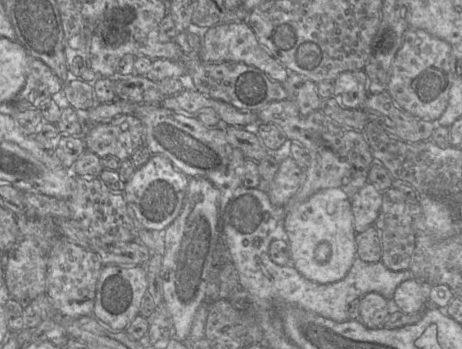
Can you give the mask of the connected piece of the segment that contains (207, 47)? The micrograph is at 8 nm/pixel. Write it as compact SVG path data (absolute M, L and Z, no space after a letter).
M247 21L220 23L203 30L202 48L198 55L205 63L236 62L255 66L280 83L288 78L290 72L259 42Z

